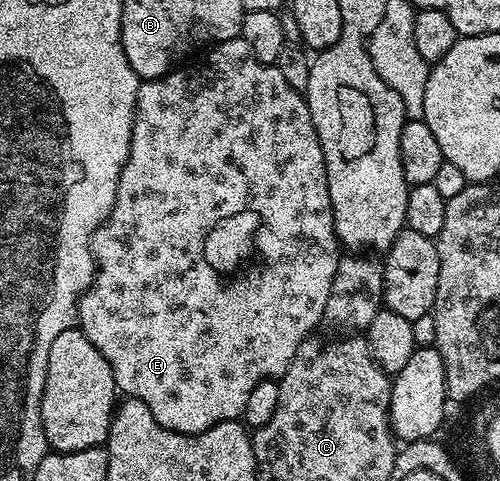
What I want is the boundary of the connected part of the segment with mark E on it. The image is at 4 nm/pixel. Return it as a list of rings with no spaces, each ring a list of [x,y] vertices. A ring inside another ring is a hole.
[[[241,38],[220,40],[208,52],[211,53],[200,64],[191,64],[188,68],[176,67],[165,75],[157,77],[156,80],[143,80],[140,83],[135,103],[135,125],[131,131],[131,145],[127,161],[119,175],[119,185],[113,208],[102,226],[91,236],[91,257],[95,259],[95,278],[87,287],[87,291],[79,297],[77,305],[77,326],[85,334],[85,338],[89,338],[89,342],[93,342],[93,346],[97,346],[97,350],[101,350],[105,362],[109,362],[109,366],[113,370],[116,389],[120,393],[127,392],[123,394],[132,400],[145,402],[145,406],[149,406],[153,418],[157,418],[157,422],[161,426],[174,432],[188,434],[204,432],[207,428],[212,428],[213,425],[226,420],[239,420],[245,410],[245,402],[249,402],[249,394],[253,394],[253,386],[257,386],[262,380],[275,380],[283,377],[289,362],[297,354],[299,345],[312,335],[311,327],[323,320],[325,302],[329,302],[329,290],[341,259],[341,253],[339,253],[341,244],[335,235],[334,212],[331,209],[329,186],[326,180],[325,158],[322,156],[321,142],[318,140],[317,130],[313,126],[313,118],[307,109],[304,93],[293,90],[293,86],[289,86],[289,82],[285,82],[285,74],[281,74],[278,66],[262,64],[253,54],[253,50],[249,50],[249,46]]]

